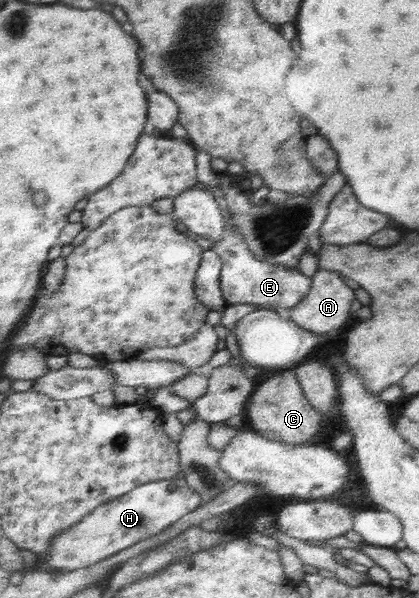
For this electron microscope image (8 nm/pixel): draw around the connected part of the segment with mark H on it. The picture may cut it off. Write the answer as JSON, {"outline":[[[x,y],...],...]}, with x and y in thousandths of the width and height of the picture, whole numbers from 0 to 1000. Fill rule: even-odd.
{"outline":[[[415,798],[341,809],[305,826],[241,843],[196,871],[136,893],[124,901],[112,931],[95,938],[110,940],[107,957],[174,955],[227,945],[387,890],[482,843],[480,829],[439,801]]]}

